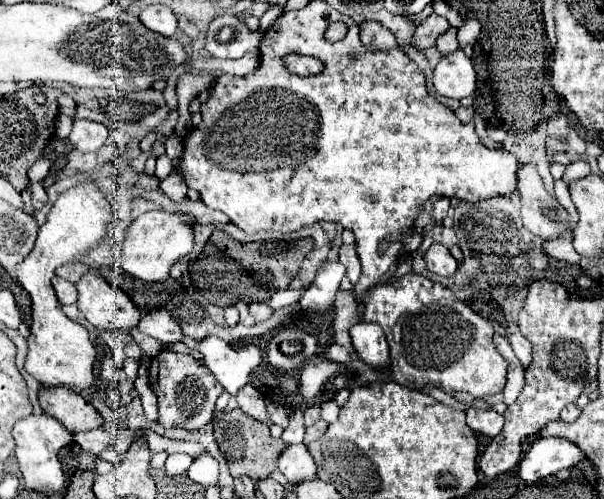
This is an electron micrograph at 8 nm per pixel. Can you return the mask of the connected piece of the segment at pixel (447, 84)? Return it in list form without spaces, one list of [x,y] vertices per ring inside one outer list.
[[[463,51],[445,55],[433,71],[433,87],[437,95],[449,99],[463,99],[473,95],[475,85],[477,73],[473,69],[473,61]]]

